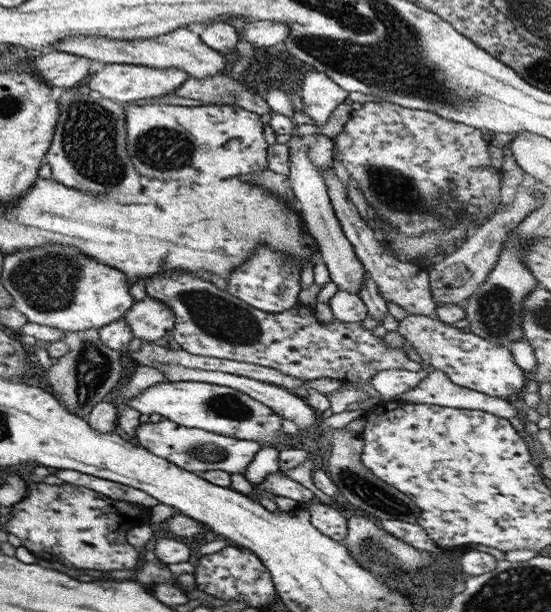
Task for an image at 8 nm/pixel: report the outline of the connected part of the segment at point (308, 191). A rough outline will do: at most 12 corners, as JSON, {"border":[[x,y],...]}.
{"border":[[290,135],[286,175],[337,290],[365,271],[345,240],[307,145]]}

